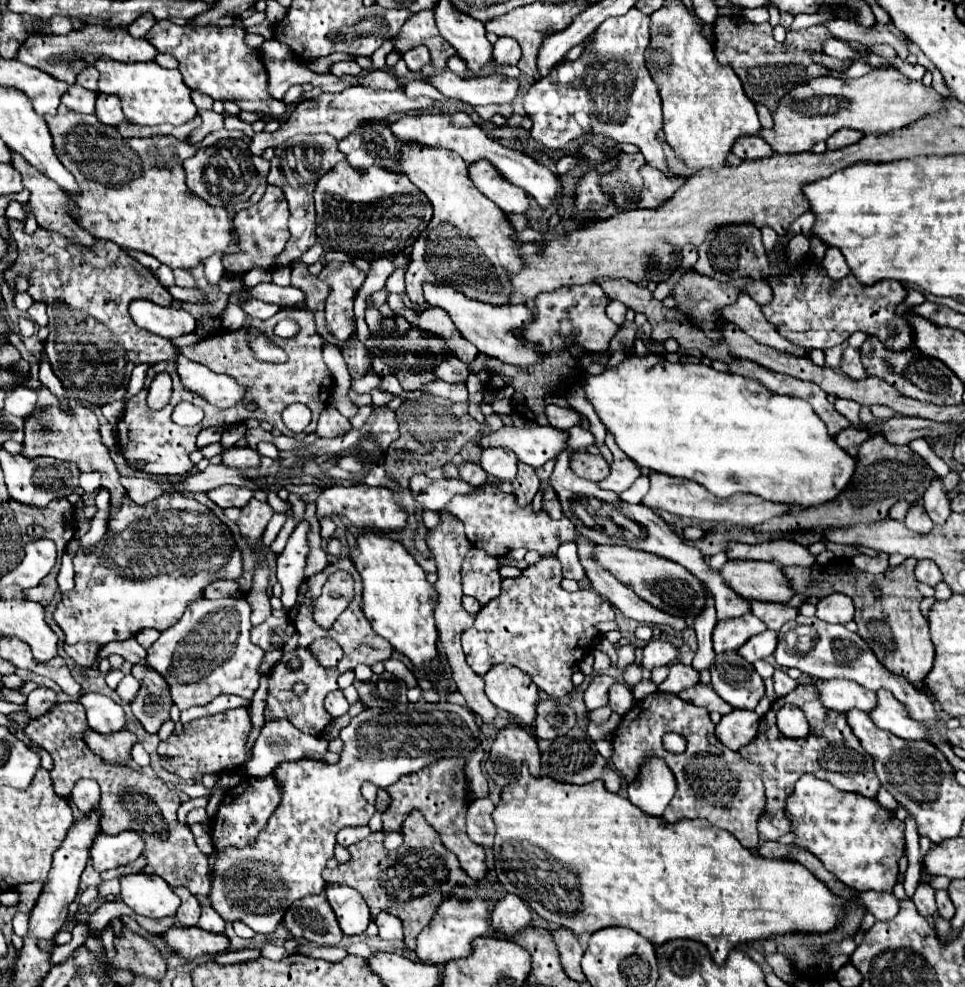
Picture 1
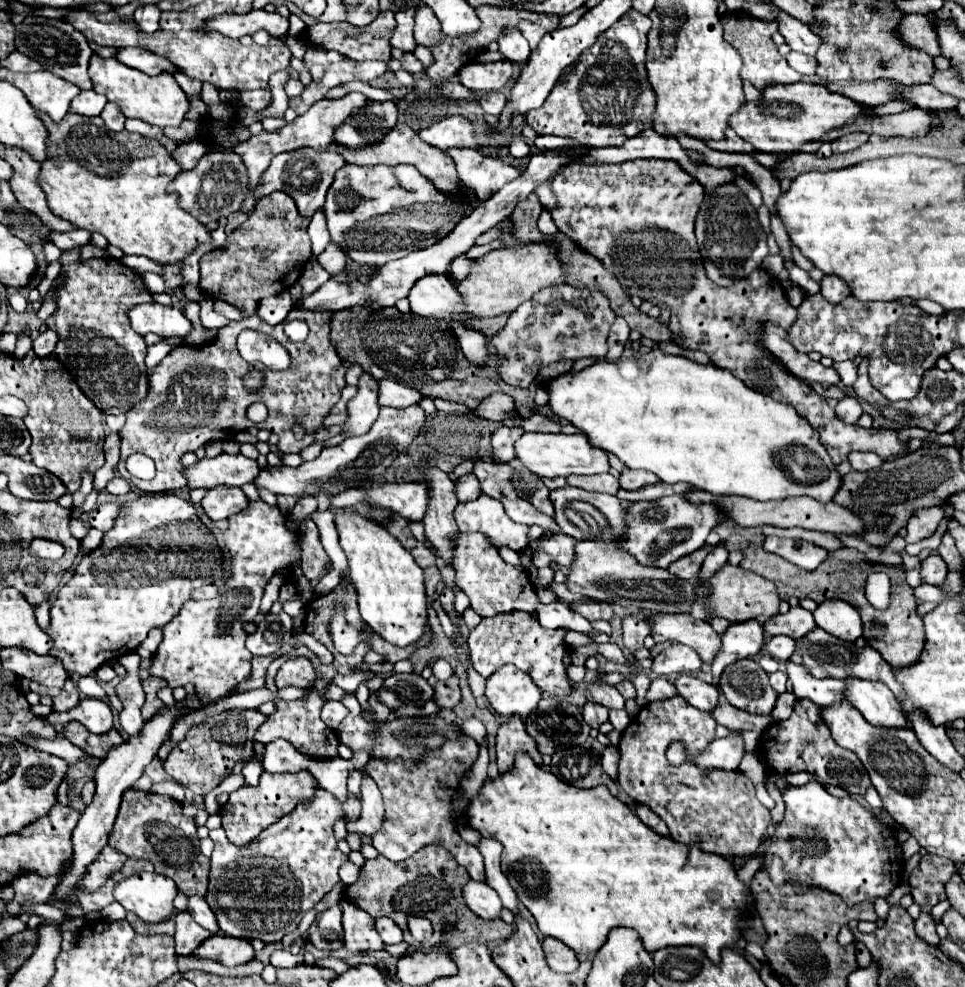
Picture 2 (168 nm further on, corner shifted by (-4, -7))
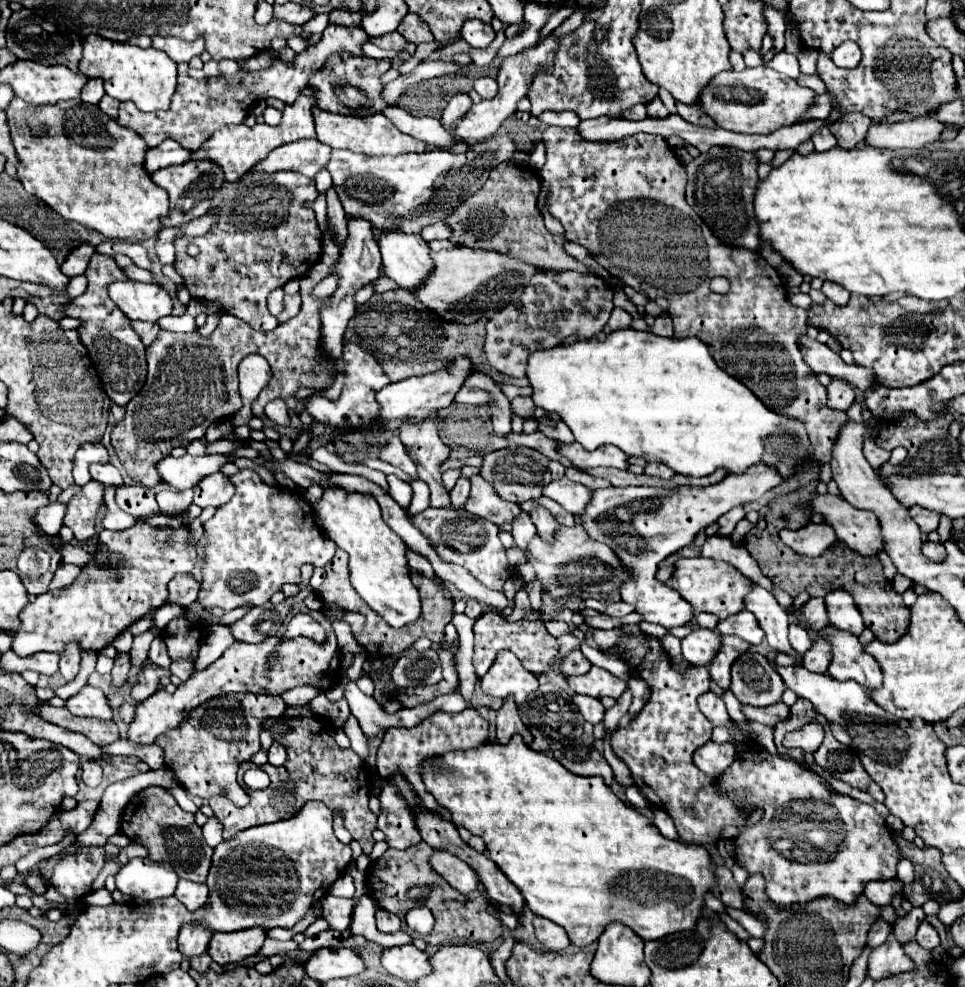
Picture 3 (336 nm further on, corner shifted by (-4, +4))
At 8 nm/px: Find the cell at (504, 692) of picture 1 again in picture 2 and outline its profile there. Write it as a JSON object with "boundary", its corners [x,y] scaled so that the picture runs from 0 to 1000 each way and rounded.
{"boundary":[[[526,673],[506,687],[502,705],[516,723],[537,723],[543,729],[555,717],[562,701],[545,681]]]}

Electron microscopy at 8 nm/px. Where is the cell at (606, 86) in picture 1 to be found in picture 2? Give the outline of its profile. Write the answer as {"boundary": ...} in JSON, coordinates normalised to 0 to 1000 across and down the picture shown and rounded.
{"boundary":[[[655,8],[645,20],[624,32],[624,36],[601,55],[597,65],[584,71],[566,103],[558,111],[547,113],[545,124],[555,136],[595,140],[603,148],[626,150],[642,148],[651,142],[649,136],[663,136],[674,130],[680,95],[669,81],[667,69],[672,30],[674,18]]]}

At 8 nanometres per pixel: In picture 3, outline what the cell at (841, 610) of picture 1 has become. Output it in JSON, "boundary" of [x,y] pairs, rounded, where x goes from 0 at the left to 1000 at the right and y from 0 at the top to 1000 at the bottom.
{"boundary":[[[860,599],[856,605],[856,621],[858,621],[858,631],[866,637],[881,639],[883,643],[891,643],[895,639],[895,629],[891,625],[891,619],[883,607],[881,601],[877,599]]]}

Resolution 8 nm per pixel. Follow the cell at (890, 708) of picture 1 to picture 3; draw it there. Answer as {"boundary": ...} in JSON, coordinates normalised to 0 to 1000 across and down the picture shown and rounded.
{"boundary":[[[860,635],[852,637],[850,641],[860,645],[864,658],[864,666],[858,676],[860,686],[868,690],[883,688],[893,696],[897,696],[899,700],[914,696],[914,678],[906,670],[906,666],[893,658],[887,643],[870,641],[868,637],[860,637]]]}

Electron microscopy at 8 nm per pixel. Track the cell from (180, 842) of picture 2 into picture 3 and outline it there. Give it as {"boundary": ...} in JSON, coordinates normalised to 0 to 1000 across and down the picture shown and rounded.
{"boundary":[[[155,797],[145,803],[141,803],[124,834],[124,842],[139,854],[145,854],[153,860],[158,872],[170,872],[176,874],[184,889],[201,893],[201,895],[211,895],[218,872],[220,872],[220,858],[213,856],[209,848],[209,840],[203,836],[201,826],[193,824],[184,818],[182,810],[176,805],[176,801],[168,797]]]}

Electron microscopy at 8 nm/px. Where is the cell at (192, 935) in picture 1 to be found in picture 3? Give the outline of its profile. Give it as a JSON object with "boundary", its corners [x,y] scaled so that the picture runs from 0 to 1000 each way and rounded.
{"boundary":[[[253,941],[253,943],[240,943],[240,945],[222,945],[216,955],[216,968],[226,976],[242,976],[257,968],[267,966],[276,951],[274,941]]]}

